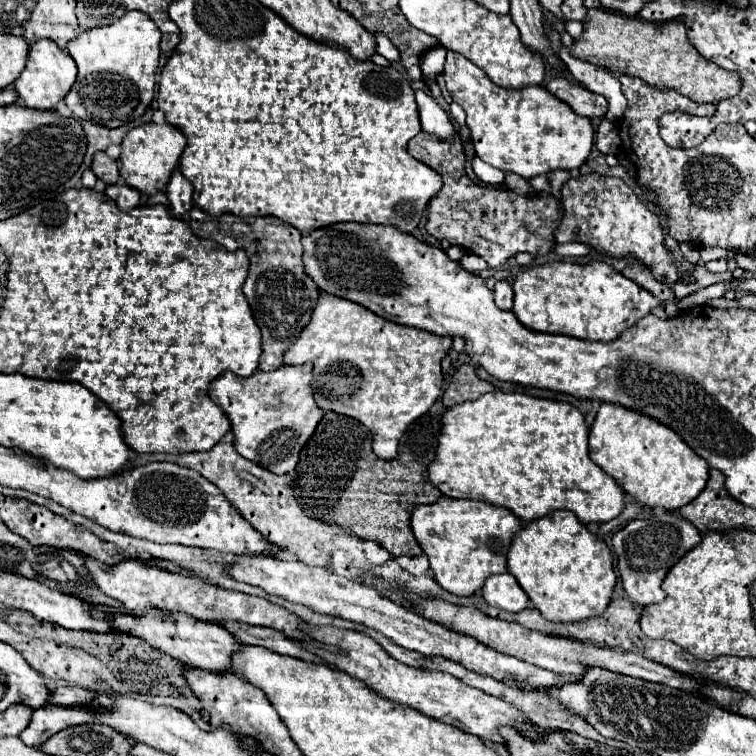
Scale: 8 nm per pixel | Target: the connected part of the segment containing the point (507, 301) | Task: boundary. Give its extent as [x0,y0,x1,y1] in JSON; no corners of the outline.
[494,281,512,309]

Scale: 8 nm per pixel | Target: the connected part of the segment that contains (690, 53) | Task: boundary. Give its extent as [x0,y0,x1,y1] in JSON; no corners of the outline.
[572,9,742,103]

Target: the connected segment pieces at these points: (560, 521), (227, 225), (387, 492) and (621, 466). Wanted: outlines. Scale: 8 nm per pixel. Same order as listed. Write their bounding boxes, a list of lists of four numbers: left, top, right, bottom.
[[508,511,618,623],[190,207,320,371],[294,399,446,557],[590,403,708,509]]

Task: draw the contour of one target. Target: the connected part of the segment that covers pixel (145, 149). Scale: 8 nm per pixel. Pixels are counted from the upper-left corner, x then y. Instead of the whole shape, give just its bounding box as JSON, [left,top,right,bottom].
[120,123,186,195]

